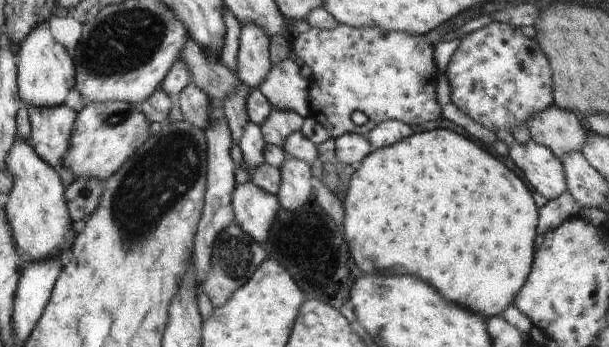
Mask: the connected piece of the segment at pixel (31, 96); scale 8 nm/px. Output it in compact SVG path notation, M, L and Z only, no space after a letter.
M40 22L20 44L17 56L17 87L24 105L36 108L64 105L66 96L77 85L76 74L71 51L54 38L48 22Z

